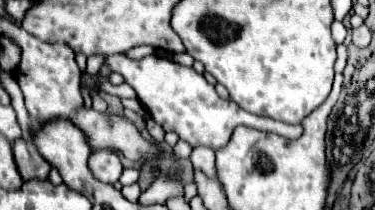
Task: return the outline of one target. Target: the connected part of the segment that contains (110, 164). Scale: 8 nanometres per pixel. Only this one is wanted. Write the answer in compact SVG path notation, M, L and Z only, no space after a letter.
M97 150L89 158L89 168L95 178L112 185L119 180L119 176L123 172L123 166L113 150Z

